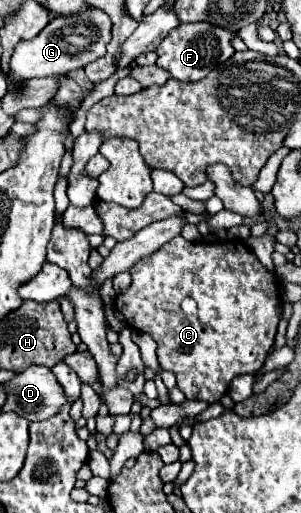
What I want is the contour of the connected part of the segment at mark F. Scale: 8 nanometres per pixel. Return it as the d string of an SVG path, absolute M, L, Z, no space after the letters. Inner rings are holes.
M198 22L198 24L182 24L178 30L172 30L164 42L156 48L158 60L156 64L172 74L176 80L202 80L208 72L212 72L218 64L226 62L232 54L234 48L230 46L230 38L236 36L236 32L222 30L220 26Z

